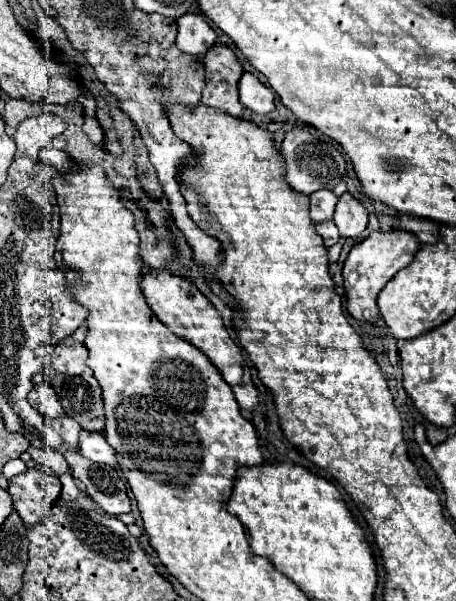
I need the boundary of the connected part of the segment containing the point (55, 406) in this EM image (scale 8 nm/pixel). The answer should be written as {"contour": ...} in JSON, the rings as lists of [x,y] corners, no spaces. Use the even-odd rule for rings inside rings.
{"contour":[[[46,378],[42,384],[32,386],[32,390],[28,392],[28,402],[30,402],[30,406],[32,406],[34,410],[38,410],[44,418],[60,418],[60,416],[66,416],[48,378]]]}

